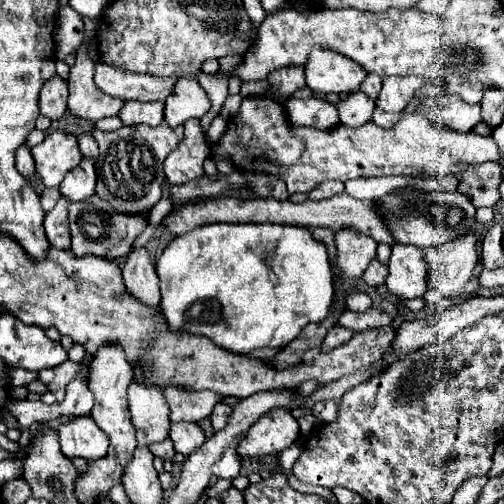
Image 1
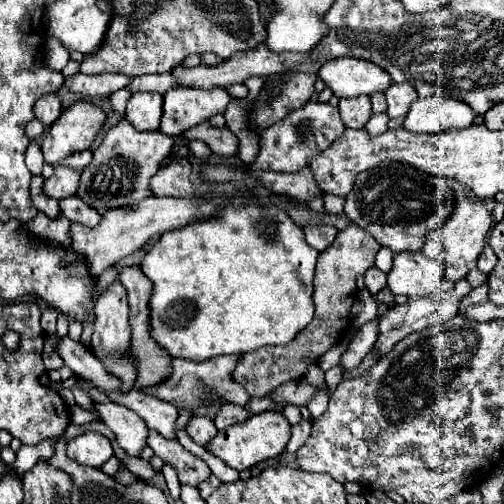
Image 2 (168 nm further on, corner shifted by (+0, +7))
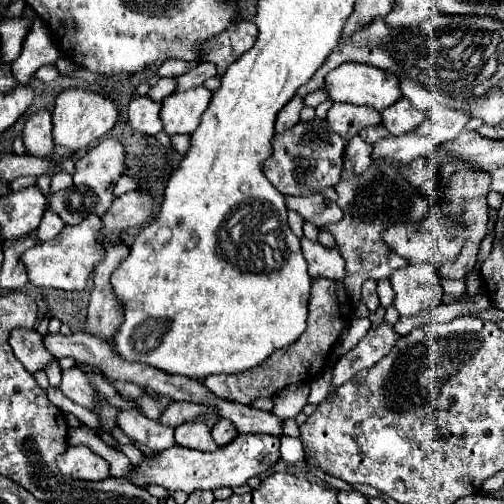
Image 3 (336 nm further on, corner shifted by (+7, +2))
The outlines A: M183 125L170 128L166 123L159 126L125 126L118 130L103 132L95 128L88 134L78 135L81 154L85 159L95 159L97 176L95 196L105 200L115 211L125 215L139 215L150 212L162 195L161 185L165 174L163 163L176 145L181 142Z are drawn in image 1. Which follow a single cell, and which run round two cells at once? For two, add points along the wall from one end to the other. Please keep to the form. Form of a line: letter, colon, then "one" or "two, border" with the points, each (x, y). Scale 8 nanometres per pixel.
A: two, border (91, 133), (98, 149), (97, 159)

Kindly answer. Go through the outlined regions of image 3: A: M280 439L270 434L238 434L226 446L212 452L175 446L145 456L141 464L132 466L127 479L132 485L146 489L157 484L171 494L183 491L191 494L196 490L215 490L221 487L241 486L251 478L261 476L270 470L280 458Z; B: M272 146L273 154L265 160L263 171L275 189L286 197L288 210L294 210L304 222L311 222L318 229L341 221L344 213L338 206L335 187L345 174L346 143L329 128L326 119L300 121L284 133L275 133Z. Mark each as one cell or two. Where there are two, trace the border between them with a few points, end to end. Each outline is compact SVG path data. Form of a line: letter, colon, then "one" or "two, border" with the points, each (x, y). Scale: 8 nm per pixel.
A: one
B: two, border (334, 189), (326, 188), (311, 194), (285, 196)

